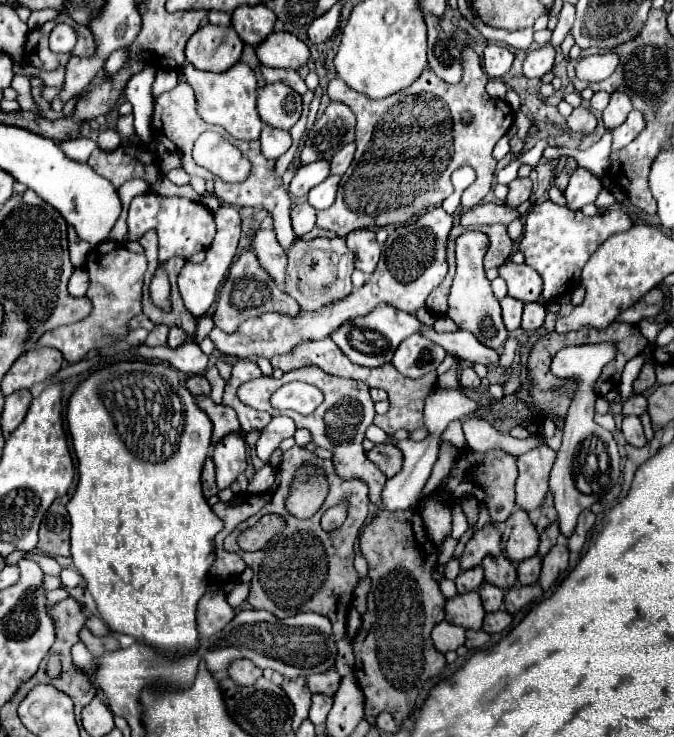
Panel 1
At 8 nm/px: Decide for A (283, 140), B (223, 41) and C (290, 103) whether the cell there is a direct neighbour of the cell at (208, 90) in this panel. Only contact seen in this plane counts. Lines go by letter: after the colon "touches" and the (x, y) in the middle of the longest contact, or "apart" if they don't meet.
A: touches (260, 131)
B: touches (212, 70)
C: touches (256, 107)

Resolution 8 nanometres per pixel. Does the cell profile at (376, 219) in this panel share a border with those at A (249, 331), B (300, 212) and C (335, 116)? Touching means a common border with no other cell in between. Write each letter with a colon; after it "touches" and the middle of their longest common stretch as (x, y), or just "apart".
A: touches (416, 218)
B: touches (316, 217)
C: touches (353, 112)

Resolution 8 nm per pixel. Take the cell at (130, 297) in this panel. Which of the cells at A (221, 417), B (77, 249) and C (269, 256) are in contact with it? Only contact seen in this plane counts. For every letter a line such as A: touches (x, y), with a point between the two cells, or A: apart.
A: apart
B: touches (87, 257)
C: apart

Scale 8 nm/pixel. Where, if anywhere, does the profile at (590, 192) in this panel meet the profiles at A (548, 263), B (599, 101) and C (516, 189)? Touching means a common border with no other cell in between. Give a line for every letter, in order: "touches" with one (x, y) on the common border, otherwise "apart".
A: touches (571, 209)
B: apart
C: apart

